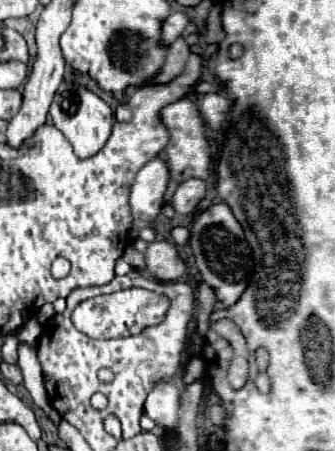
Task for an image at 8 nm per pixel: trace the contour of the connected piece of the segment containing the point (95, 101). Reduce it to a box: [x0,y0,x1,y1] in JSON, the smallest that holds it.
[49,82,115,158]

